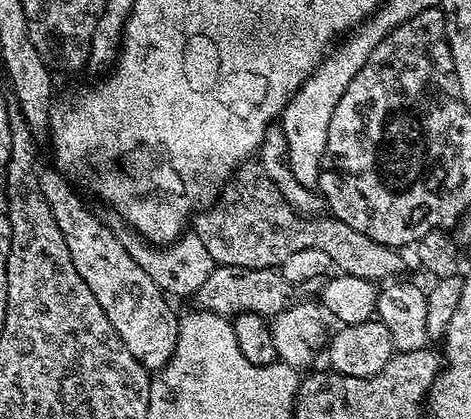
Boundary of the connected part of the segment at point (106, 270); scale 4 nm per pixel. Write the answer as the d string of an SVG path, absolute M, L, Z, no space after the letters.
M56 166L38 167L37 181L43 198L47 198L47 206L51 206L51 215L63 233L63 242L67 242L67 250L71 253L71 262L75 262L75 270L91 294L95 294L95 302L103 306L103 314L107 314L107 322L115 326L115 334L123 338L123 346L135 354L135 358L144 368L158 370L172 358L176 350L178 313L173 308L166 294L151 280L147 271L134 261L123 245L111 234L102 217L85 205L85 200L72 188L70 177Z

